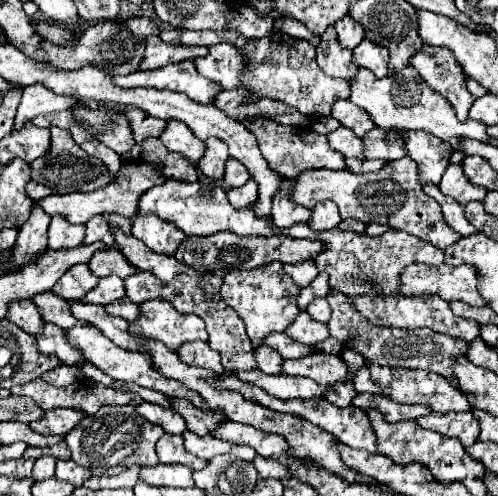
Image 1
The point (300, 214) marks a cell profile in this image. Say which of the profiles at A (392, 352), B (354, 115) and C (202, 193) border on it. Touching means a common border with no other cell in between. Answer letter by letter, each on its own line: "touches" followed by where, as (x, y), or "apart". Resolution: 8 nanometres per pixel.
A: apart
B: apart
C: touches (272, 223)

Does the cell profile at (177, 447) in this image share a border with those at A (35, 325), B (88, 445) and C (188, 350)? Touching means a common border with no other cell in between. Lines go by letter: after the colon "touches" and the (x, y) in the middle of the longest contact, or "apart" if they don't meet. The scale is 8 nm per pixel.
A: apart
B: touches (155, 449)
C: apart

